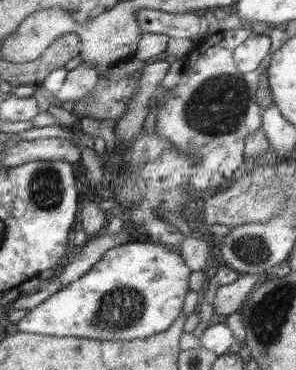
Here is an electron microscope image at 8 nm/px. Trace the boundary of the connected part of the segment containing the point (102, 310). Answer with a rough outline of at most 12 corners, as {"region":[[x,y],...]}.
{"region":[[107,249],[17,332],[131,341],[169,329],[189,267]]}

